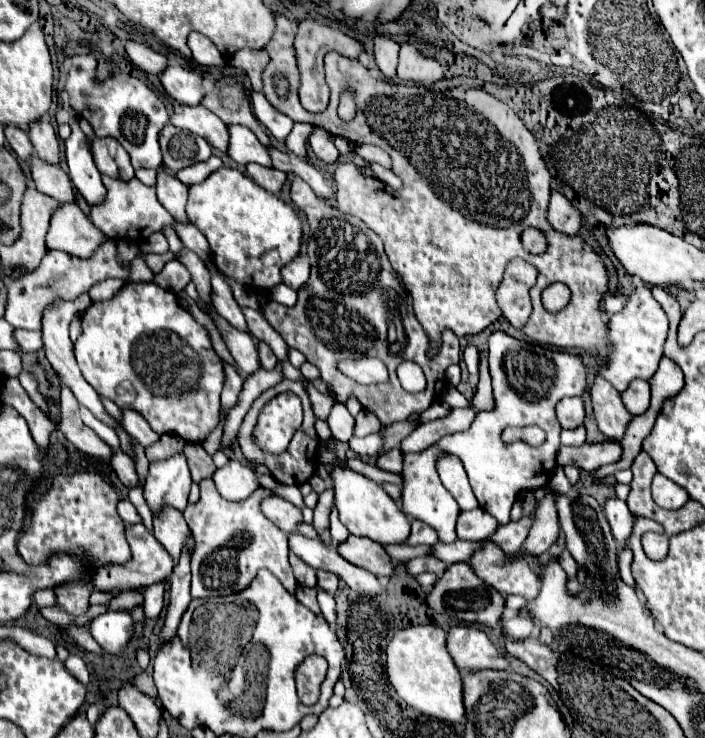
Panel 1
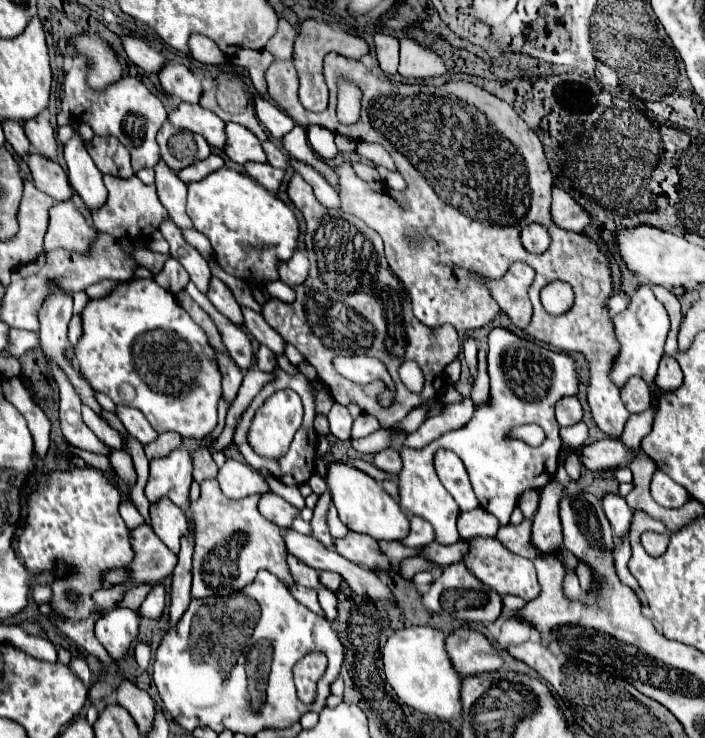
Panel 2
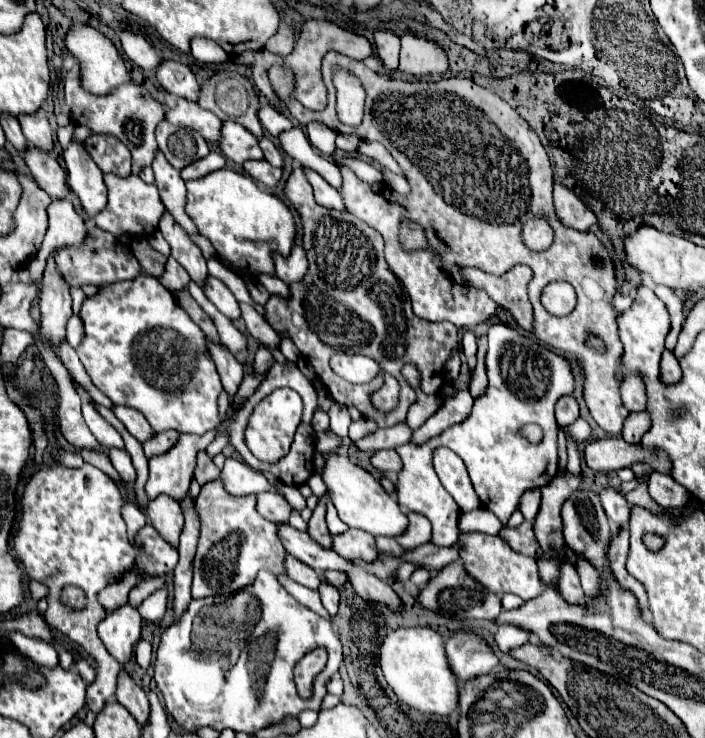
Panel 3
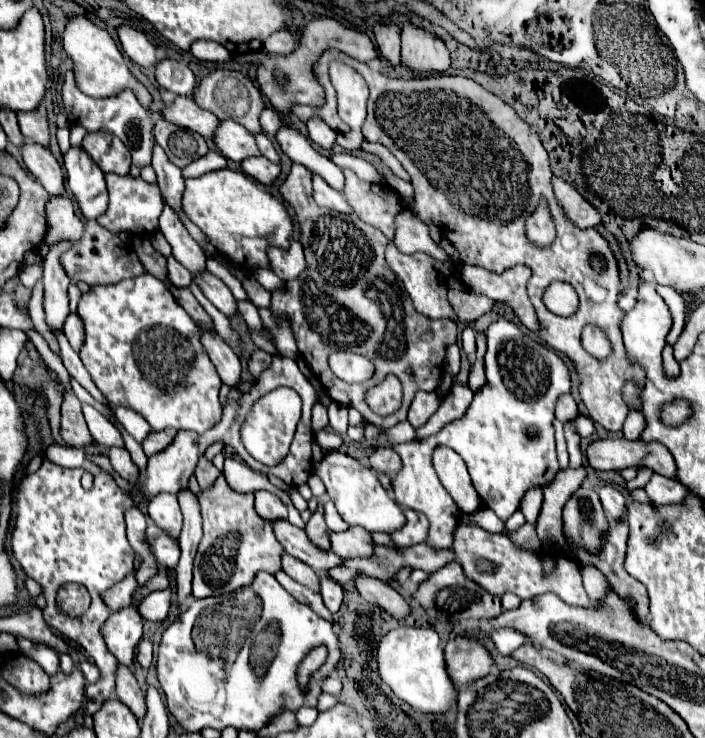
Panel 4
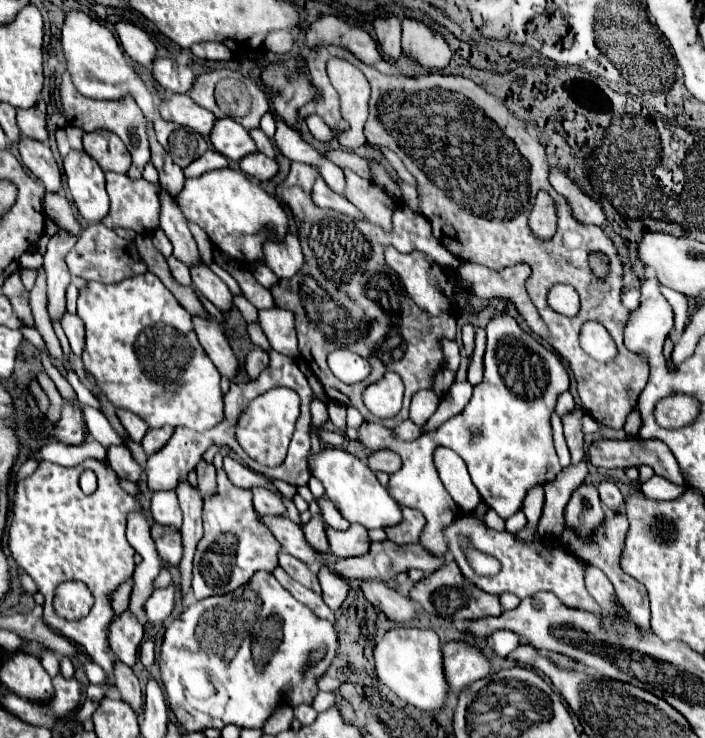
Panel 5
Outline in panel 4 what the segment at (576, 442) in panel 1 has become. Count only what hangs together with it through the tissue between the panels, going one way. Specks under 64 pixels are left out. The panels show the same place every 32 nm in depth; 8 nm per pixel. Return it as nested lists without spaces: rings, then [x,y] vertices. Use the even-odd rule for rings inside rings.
[[[582,415],[578,416],[578,418],[576,419],[576,431],[582,438],[586,438],[595,432],[595,426],[593,422],[589,420],[590,418],[588,419],[582,418],[588,417]]]

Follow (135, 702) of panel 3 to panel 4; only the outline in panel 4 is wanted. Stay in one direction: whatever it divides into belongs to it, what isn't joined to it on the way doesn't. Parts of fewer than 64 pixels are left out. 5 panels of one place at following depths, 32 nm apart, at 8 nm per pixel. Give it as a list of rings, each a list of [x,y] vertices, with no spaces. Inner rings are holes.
[[[120,664],[118,672],[116,672],[116,694],[118,700],[130,708],[130,712],[142,720],[146,716],[146,696],[140,690],[136,678],[132,676],[132,672]]]

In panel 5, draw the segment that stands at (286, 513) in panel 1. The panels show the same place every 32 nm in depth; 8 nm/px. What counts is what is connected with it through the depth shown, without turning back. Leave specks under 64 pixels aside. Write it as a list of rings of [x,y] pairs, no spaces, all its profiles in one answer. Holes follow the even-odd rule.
[[[254,488],[254,508],[258,514],[262,516],[284,516],[286,514],[286,506],[282,502],[282,498],[266,488]]]

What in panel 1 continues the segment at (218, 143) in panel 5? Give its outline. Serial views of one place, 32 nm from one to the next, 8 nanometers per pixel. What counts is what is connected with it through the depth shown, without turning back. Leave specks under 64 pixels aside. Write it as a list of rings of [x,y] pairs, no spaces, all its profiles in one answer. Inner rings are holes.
[[[228,128],[228,132],[230,132],[228,154],[234,162],[242,166],[250,162],[256,162],[268,168],[272,166],[268,150],[256,140],[256,136],[252,136],[252,132],[248,132],[248,128]]]

